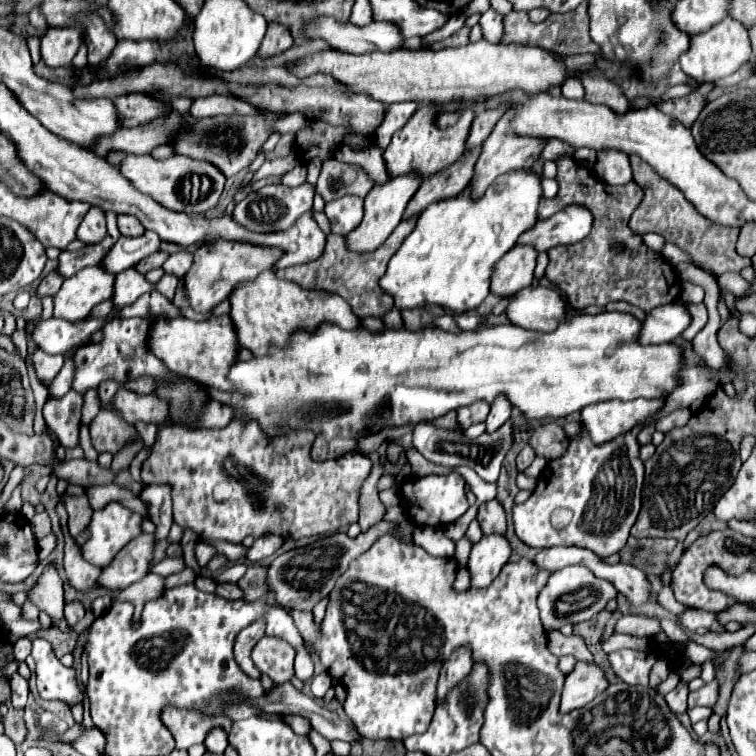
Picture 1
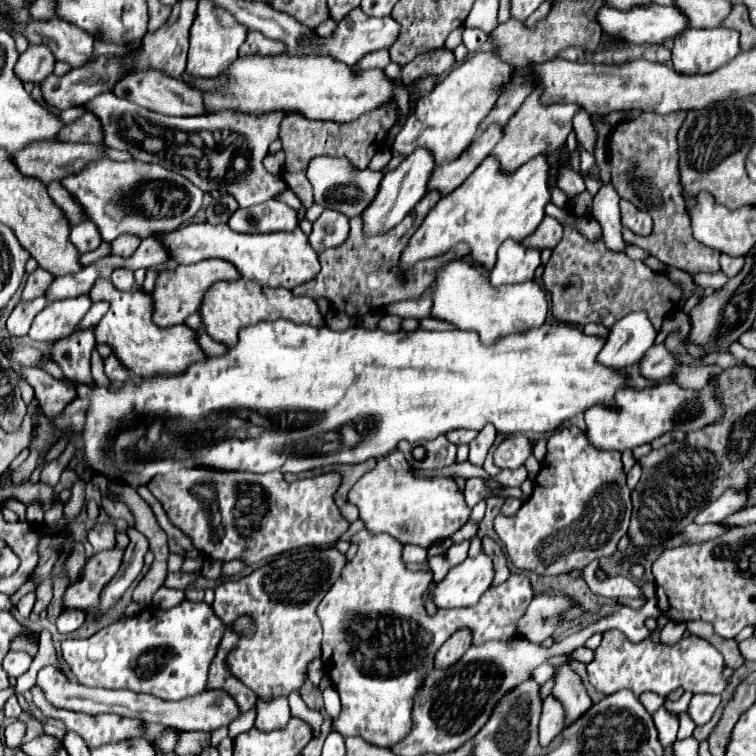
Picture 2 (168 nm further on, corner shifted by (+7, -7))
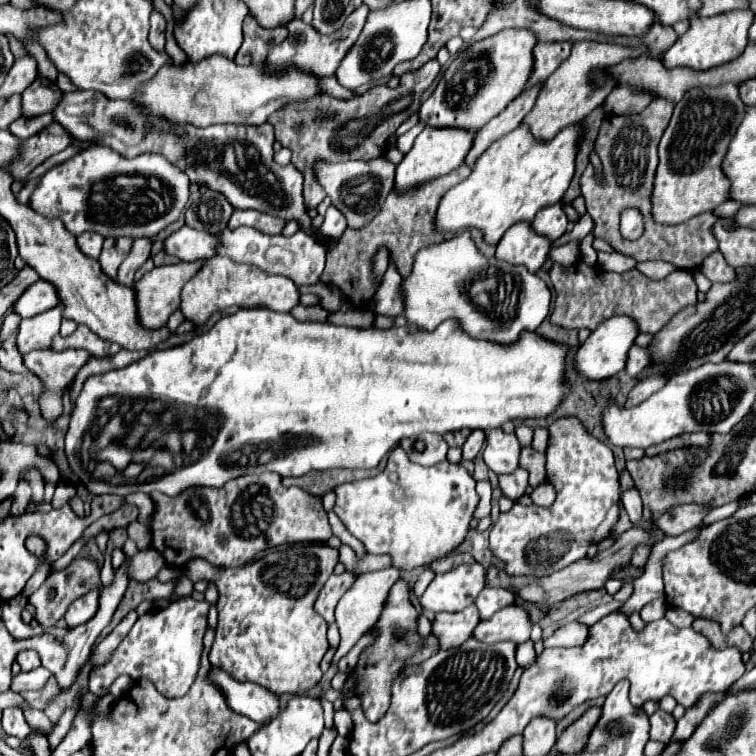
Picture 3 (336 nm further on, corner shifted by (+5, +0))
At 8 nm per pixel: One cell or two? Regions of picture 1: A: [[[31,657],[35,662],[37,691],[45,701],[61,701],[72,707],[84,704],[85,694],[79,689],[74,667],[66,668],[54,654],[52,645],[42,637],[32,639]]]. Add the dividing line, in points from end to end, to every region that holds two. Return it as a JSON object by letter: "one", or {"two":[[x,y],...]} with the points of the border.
{"A":"one"}

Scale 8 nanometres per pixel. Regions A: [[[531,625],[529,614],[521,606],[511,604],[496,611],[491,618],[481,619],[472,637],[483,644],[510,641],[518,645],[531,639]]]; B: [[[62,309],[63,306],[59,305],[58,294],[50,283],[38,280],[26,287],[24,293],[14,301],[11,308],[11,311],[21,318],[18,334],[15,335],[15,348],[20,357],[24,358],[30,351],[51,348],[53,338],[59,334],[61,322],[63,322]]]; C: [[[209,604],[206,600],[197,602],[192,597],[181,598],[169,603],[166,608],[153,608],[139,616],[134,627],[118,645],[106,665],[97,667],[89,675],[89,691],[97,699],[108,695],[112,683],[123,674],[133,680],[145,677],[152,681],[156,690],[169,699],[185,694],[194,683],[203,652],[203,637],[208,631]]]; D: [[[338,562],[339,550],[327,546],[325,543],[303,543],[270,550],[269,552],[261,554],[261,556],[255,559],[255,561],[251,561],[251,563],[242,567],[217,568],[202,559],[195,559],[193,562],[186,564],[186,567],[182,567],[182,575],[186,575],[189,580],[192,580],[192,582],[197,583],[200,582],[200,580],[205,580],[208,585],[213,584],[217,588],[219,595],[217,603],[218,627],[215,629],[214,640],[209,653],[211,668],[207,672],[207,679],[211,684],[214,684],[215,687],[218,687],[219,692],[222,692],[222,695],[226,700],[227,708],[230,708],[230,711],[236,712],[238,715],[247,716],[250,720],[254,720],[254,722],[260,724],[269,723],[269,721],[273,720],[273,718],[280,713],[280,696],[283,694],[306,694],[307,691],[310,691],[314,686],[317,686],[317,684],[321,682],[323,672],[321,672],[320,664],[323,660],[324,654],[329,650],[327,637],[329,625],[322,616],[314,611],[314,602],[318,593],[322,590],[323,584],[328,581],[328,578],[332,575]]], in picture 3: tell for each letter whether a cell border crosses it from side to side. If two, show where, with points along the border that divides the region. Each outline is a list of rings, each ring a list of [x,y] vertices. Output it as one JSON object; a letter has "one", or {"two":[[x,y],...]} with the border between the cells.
{"A":"one","B":{"two":[[58,305],[49,307],[29,318],[21,319]]},"C":"one","D":{"two":[[211,665],[221,667],[234,678],[241,681],[257,683],[279,696]]}}

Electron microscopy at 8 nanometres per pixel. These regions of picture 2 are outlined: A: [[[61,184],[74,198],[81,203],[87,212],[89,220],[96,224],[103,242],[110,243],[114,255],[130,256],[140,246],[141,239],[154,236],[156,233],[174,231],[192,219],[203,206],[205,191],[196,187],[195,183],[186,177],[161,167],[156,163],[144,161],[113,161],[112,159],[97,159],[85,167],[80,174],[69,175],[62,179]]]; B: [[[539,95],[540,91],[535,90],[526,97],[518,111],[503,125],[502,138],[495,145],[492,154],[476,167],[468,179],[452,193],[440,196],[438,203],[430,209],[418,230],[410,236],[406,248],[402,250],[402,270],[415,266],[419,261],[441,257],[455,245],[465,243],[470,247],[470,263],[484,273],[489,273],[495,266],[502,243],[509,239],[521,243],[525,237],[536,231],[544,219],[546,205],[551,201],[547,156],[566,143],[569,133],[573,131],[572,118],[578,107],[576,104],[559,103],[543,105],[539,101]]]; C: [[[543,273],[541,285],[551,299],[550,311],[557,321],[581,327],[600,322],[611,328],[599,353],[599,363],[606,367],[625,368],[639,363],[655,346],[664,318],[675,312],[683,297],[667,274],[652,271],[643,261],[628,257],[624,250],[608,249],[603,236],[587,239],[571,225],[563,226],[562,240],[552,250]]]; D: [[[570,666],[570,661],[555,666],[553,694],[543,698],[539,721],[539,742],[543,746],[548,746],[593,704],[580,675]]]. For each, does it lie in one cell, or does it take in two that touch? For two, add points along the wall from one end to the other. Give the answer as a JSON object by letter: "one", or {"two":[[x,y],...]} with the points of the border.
{"A":{"two":[[141,238],[133,233],[122,233],[110,243]]},"B":{"two":[[493,153],[498,168],[504,173],[515,170],[533,156],[546,156]]},"C":{"two":[[610,327],[626,314],[635,310],[643,310],[658,330]]},"D":{"two":[[554,693],[554,696],[566,711],[565,725]]}}

